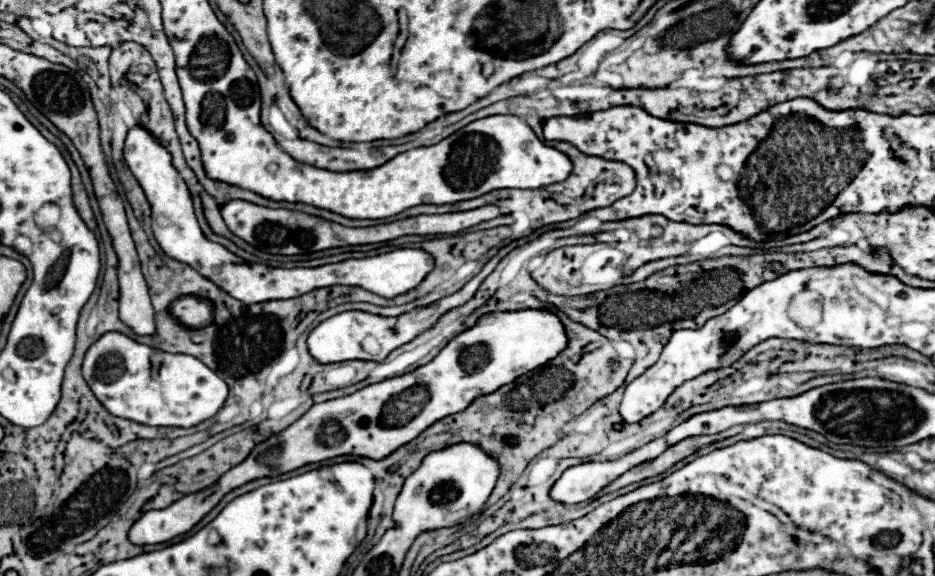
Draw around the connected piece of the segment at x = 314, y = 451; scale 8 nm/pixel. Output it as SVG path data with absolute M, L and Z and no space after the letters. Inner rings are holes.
M519 310L519 312L491 312L491 314L485 314L477 320L477 324L473 328L455 336L429 364L419 366L417 370L413 370L409 374L395 376L395 378L365 386L363 390L357 390L355 394L349 394L349 396L343 396L343 398L337 398L337 400L327 400L327 402L321 402L321 404L313 404L289 428L285 428L283 432L273 434L265 442L257 444L253 448L253 452L241 464L233 466L229 472L225 472L217 480L215 488L209 486L203 492L183 496L181 500L173 502L171 506L167 506L163 510L145 512L131 526L129 540L137 546L169 542L171 538L189 532L227 492L239 488L241 484L245 484L249 480L255 480L255 478L279 476L279 474L297 470L305 464L323 462L323 460L343 456L343 454L355 454L355 456L365 456L365 458L371 458L371 460L381 460L381 458L389 456L391 452L395 452L397 448L401 448L403 444L409 444L411 440L415 440L425 428L429 428L437 420L465 410L477 396L491 394L491 392L499 390L501 386L511 384L515 378L547 364L561 350L565 350L565 346L567 346L567 336L565 336L563 324L559 322L559 318L555 314L551 314L547 310Z

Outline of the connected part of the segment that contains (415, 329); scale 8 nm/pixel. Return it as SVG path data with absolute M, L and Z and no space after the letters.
M501 248L487 264L485 268L473 276L461 290L457 290L451 296L445 296L425 308L415 308L407 314L401 314L397 318L383 318L383 316L375 316L375 314L367 314L361 310L349 310L349 312L341 312L337 316L327 318L325 322L321 322L317 328L311 330L309 338L307 338L307 348L309 354L321 362L321 364L333 364L333 362L345 362L345 360L375 360L375 362L383 362L389 352L393 352L395 348L411 342L417 334L429 330L445 312L463 306L467 300L471 300L479 288L479 284L495 270L495 266L501 262L503 256L507 256L511 252L511 248Z

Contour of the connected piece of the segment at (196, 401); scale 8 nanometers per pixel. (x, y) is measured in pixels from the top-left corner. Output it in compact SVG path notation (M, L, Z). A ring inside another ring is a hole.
M119 332L103 334L89 348L83 378L113 416L147 426L191 428L213 418L227 398L227 384L195 356L167 354Z

